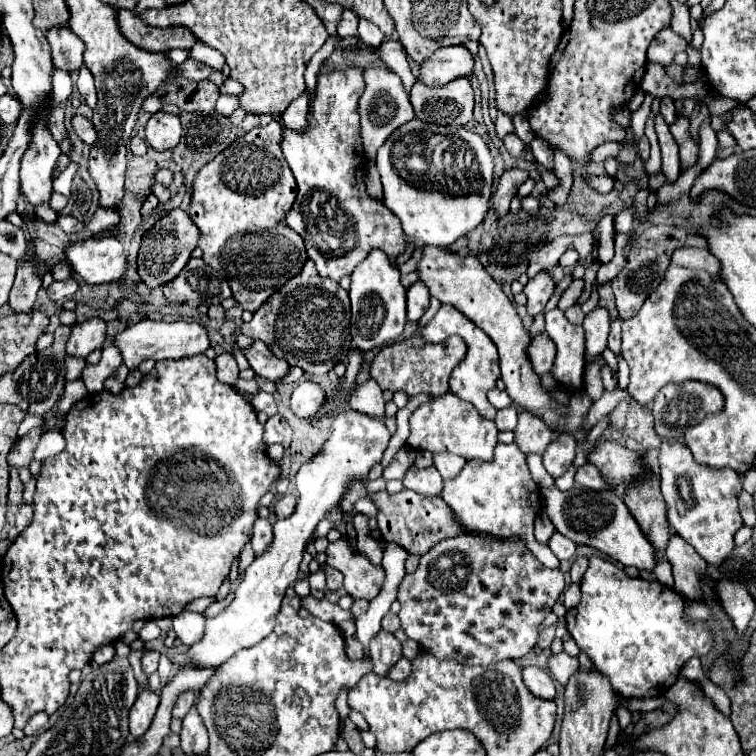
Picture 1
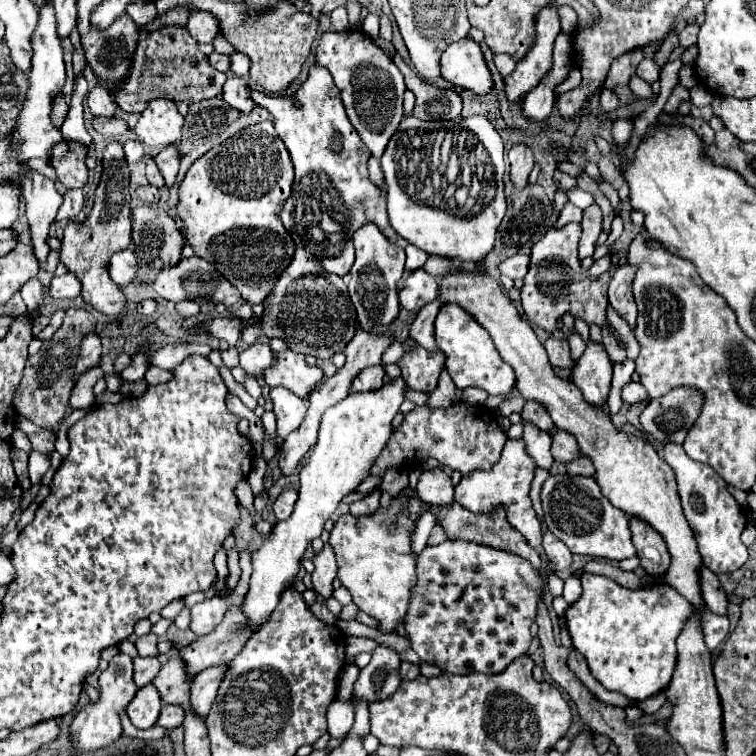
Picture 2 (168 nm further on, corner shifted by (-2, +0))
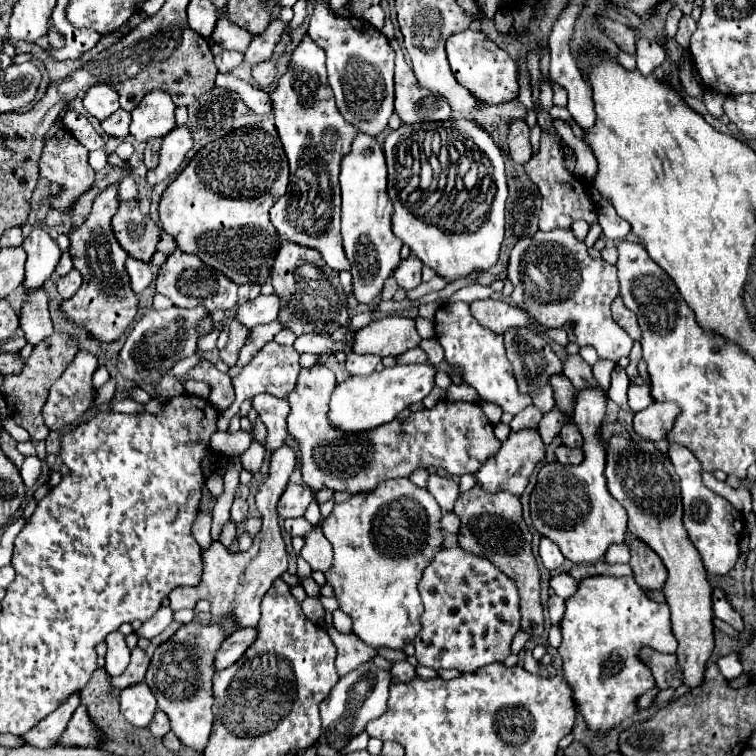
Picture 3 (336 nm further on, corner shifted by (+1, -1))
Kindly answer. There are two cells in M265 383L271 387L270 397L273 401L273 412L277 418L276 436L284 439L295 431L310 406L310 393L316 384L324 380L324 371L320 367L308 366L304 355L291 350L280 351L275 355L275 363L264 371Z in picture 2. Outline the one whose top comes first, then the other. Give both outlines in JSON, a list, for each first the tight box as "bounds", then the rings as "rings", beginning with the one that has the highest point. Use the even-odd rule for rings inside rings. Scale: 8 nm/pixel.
[{"bounds":[263,350,325,397],"rings":[[[291,350],[276,353],[275,363],[263,375],[269,387],[285,387],[300,397],[310,396],[316,384],[325,378],[320,367],[308,366],[304,355]]]},{"bounds":[270,387,310,439],"rings":[[[285,387],[271,388],[270,397],[273,401],[273,412],[277,418],[276,436],[284,439],[295,431],[310,406],[310,396],[300,397]]]}]

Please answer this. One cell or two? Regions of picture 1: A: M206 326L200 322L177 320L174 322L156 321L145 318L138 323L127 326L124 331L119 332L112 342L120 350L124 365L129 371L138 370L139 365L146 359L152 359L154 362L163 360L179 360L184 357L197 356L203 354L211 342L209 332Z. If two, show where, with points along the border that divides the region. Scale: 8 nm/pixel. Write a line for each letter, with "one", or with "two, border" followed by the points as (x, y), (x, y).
A: one

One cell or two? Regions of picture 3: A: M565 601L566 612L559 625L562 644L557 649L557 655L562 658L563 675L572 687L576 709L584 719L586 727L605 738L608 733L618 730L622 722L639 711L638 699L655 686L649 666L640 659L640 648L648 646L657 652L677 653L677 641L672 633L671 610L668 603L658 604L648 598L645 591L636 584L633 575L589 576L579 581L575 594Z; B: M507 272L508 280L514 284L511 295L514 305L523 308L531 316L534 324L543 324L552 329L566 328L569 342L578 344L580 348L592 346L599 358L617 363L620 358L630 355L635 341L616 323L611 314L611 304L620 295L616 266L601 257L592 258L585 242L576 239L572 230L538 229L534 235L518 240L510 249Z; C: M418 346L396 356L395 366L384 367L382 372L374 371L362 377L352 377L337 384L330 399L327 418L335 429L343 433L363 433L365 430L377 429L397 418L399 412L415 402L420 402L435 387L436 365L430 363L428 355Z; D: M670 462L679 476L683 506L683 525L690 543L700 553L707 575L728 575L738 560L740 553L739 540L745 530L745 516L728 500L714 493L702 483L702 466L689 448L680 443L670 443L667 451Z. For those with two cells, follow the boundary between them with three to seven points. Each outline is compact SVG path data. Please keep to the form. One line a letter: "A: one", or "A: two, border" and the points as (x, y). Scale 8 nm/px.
A: one
B: one
C: two, border (428, 361), (420, 362), (415, 360), (410, 363), (397, 363)
D: one

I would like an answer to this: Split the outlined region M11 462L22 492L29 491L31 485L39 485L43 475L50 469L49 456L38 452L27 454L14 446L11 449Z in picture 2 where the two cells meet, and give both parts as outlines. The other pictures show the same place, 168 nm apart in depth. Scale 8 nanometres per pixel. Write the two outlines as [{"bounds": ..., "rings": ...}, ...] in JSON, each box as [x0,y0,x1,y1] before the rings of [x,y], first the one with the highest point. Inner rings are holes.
[{"bounds":[11,446,32,492],"rings":[[[12,446],[11,462],[15,470],[17,480],[19,481],[19,485],[21,485],[22,492],[29,491],[29,488],[32,485],[28,474],[28,458],[29,454],[27,454],[27,452]]]},{"bounds":[28,452,50,485],"rings":[[[30,452],[28,458],[28,474],[32,485],[39,485],[46,471],[50,469],[50,459],[38,452]]]}]

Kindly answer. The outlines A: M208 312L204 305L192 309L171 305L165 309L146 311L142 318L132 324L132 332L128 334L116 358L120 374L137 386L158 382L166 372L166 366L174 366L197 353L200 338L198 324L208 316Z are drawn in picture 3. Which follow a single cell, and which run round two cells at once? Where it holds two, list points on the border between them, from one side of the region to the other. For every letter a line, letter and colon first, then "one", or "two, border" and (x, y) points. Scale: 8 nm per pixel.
A: one

